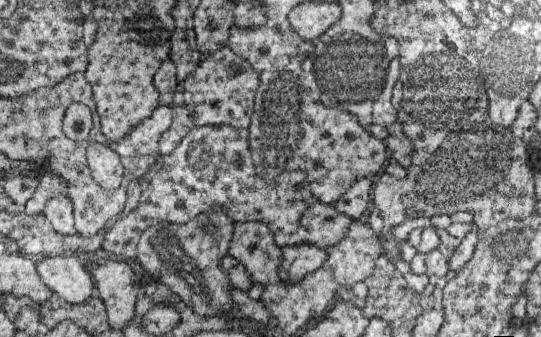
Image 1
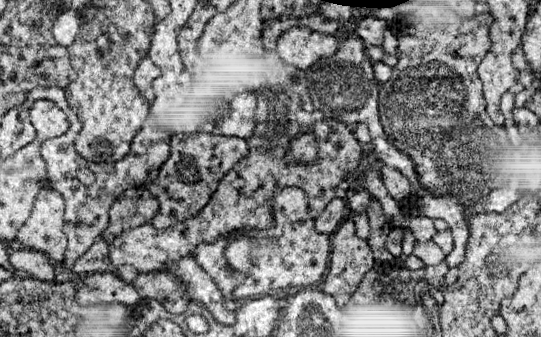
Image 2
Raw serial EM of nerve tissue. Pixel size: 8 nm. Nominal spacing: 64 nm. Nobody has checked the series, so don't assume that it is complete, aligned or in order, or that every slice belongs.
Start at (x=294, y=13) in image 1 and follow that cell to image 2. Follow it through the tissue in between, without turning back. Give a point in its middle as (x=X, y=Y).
(x=299, y=46)

